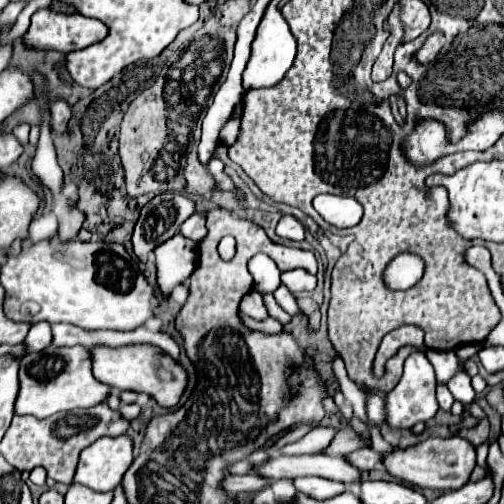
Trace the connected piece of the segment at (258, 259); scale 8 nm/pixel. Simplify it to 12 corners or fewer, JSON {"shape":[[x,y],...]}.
{"shape":[[259,253],[248,262],[255,288],[273,292],[281,284],[275,262]]}

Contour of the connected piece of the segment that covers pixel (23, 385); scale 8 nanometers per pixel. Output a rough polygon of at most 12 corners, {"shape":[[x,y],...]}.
{"shape":[[47,346],[19,364],[15,416],[105,402],[83,346]]}

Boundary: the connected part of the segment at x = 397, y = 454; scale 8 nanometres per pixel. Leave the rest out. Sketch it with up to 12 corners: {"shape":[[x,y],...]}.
{"shape":[[461,436],[383,454],[383,468],[417,488],[457,490],[475,468]]}

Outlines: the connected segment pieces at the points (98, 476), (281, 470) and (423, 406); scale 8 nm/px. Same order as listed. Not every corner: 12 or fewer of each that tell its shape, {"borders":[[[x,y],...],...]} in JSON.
{"borders":[[[129,436],[99,438],[79,454],[73,482],[97,492],[121,484]],[[277,456],[255,474],[277,480],[321,476],[359,482],[343,456]],[[423,352],[407,356],[387,394],[387,424],[413,428],[439,410],[435,372]]]}

